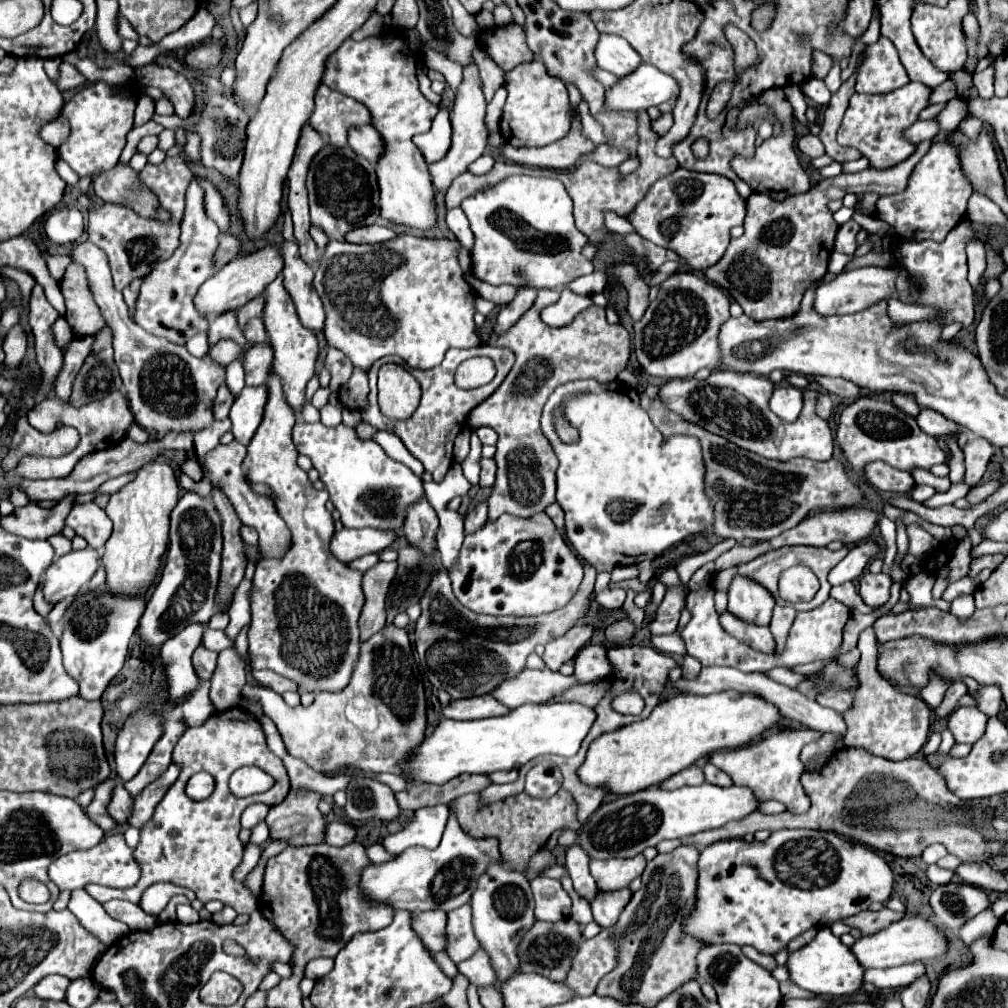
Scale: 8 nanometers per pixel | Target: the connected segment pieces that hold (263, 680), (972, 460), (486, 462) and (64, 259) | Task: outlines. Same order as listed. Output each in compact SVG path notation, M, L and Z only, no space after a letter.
M252 671L252 677L260 683L270 687L276 693L284 693L284 691L298 691L298 683L284 679L282 675L274 673L274 671Z
M970 439L964 447L964 457L966 457L966 473L964 473L964 483L970 487L978 485L990 457L994 455L994 447L988 445L984 439Z
M482 459L482 473L480 473L480 487L492 487L496 475L496 463L494 459Z
M42 252L50 274L54 279L60 281L64 275L65 268L72 262L67 255L49 255L46 252Z

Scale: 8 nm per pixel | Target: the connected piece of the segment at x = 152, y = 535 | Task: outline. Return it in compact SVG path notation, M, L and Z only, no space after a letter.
M144 465L132 483L110 497L106 513L114 523L114 531L102 555L108 593L138 597L150 589L168 549L170 513L178 503L178 495L180 485L170 465Z

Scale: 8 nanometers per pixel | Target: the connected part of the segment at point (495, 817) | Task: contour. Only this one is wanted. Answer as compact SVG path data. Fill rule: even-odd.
M560 789L552 799L532 799L528 793L520 793L514 797L508 797L500 803L494 803L492 807L480 807L478 795L462 795L452 801L450 807L460 823L460 827L474 835L474 837L492 837L496 835L500 839L500 851L504 857L504 863L510 865L516 871L524 871L528 859L534 855L534 851L542 849L548 841L548 837L560 829L580 829L580 821L576 817L576 801L570 791Z

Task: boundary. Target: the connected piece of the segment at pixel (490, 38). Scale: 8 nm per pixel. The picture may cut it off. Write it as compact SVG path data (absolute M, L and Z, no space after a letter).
M508 23L502 27L482 29L478 45L492 55L490 59L502 69L510 71L512 67L532 61L534 55L526 45L524 29L518 23Z

